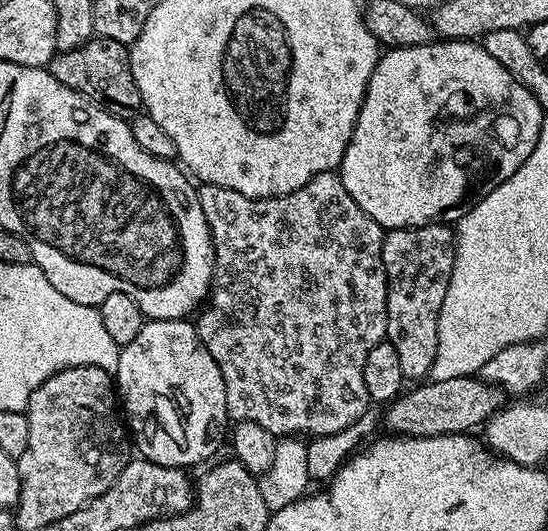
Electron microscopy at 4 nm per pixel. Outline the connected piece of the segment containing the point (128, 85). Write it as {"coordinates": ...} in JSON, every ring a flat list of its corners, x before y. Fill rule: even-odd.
{"coordinates":[[98,36,76,50,58,52,50,61,48,71,64,86,90,97,114,116,133,118,143,111,140,90,132,78,130,49,125,44]]}

